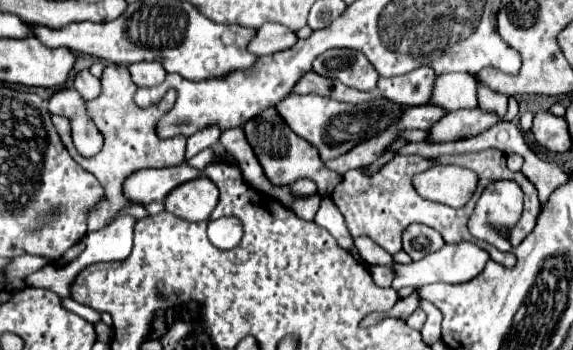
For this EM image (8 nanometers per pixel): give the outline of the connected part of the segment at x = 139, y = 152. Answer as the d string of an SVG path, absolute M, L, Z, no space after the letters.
M107 65L105 71L103 71L103 77L101 77L101 83L103 83L103 91L97 99L89 101L87 103L87 111L91 115L91 119L95 121L97 129L101 131L103 139L105 139L105 145L103 149L95 155L95 157L81 157L71 141L71 127L69 127L69 119L65 117L59 117L59 115L53 115L53 125L57 127L59 135L61 135L61 141L63 145L67 147L69 155L85 169L85 171L91 171L99 183L103 185L105 189L105 201L95 209L91 211L89 215L89 231L97 231L101 227L107 227L109 223L113 223L113 219L119 215L119 211L123 207L127 207L129 199L125 199L125 193L123 193L123 183L125 179L133 173L133 171L141 171L141 169L149 169L149 167L167 167L167 165L175 165L175 163L183 163L185 161L185 143L187 139L185 137L175 137L175 139L159 139L155 135L155 125L157 125L157 119L163 117L175 103L175 93L173 89L169 89L165 93L165 97L161 99L161 103L153 105L153 107L147 107L147 109L141 109L135 105L133 101L133 95L137 91L135 83L131 81L131 75L127 71L125 65Z

